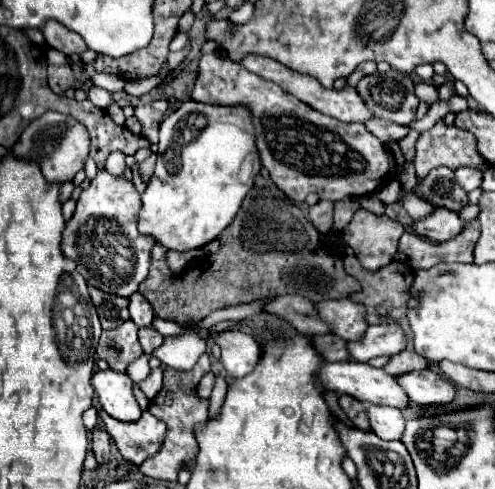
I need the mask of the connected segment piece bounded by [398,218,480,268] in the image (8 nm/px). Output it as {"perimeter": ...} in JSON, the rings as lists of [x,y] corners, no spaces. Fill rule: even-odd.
{"perimeter":[[[478,218],[466,222],[464,232],[446,242],[432,242],[418,234],[404,232],[398,244],[398,252],[406,254],[414,262],[414,268],[432,268],[438,262],[472,262],[472,250],[478,236]]]}

